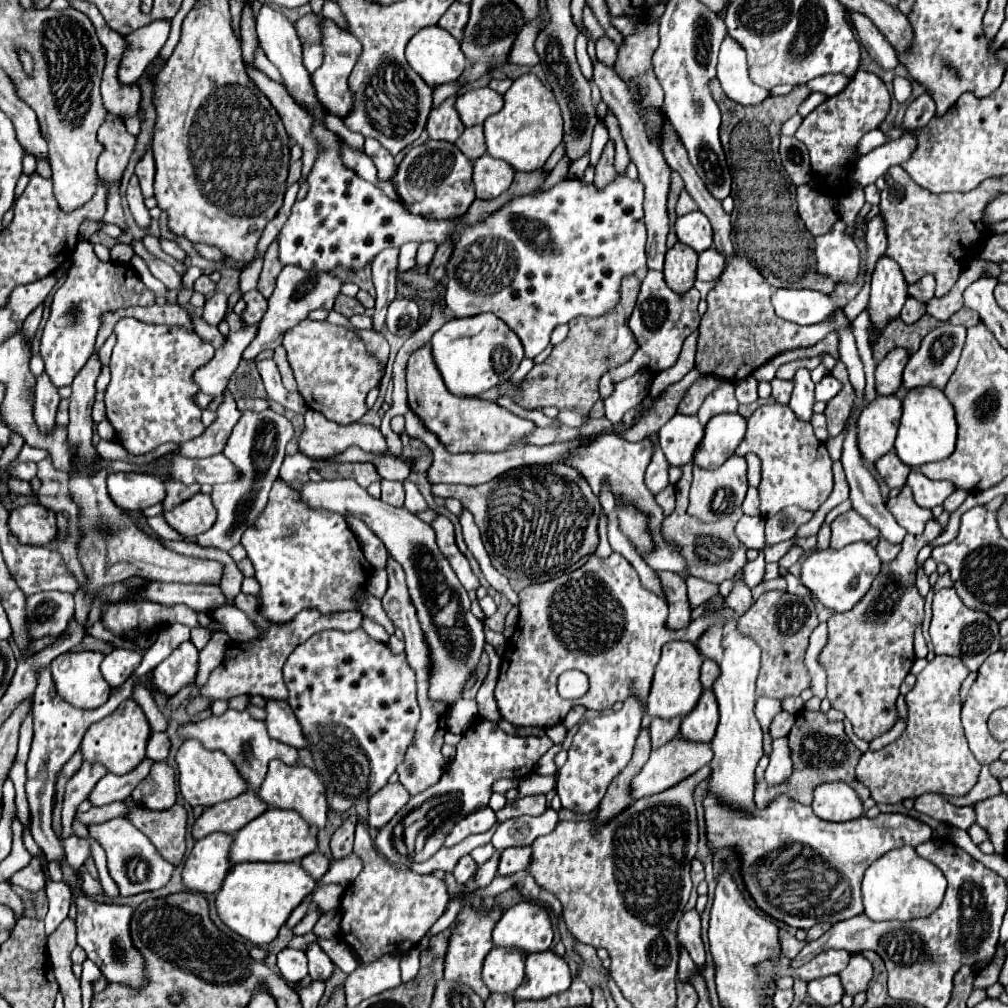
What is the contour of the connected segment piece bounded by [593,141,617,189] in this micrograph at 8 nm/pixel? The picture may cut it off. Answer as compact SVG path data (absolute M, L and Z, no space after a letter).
M607 141L607 145L603 149L603 155L601 155L601 161L595 167L595 181L593 181L593 185L597 189L603 189L603 185L609 185L617 177L617 171L613 167L613 151L615 151L613 141Z

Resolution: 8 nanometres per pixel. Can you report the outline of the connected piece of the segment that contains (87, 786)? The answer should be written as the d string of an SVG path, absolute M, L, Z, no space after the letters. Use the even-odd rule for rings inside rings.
M83 761L81 769L67 781L65 785L65 795L63 795L63 811L61 811L61 839L73 837L73 829L71 829L71 817L75 817L75 809L81 801L87 799L87 795L91 793L91 789L95 787L95 783L107 773L107 769L99 763L89 763Z

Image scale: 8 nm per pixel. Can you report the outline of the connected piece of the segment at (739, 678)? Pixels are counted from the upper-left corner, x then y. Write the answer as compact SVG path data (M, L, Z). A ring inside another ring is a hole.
M737 619L725 621L723 625L711 625L705 629L703 637L697 641L699 651L713 659L719 665L719 677L713 683L713 693L719 703L719 725L715 733L715 741L711 741L711 747L715 751L715 757L711 761L711 793L715 793L725 803L753 811L753 781L755 781L755 767L759 759L763 757L763 743L761 743L761 727L755 719L753 707L755 707L755 681L759 675L759 661L761 661L761 649L755 645L755 641L747 635L741 635L737 631Z

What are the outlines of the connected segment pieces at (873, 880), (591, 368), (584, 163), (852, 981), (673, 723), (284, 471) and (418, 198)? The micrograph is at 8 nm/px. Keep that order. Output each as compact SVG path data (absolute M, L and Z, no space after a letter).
M905 845L885 853L865 871L863 877L865 915L873 921L887 921L887 919L907 921L915 917L927 917L941 905L945 889L947 879L943 877L941 869L931 865L927 859L919 857L913 847Z
M635 275L623 277L621 289L619 289L621 299L619 299L619 305L615 305L615 309L611 309L611 313L607 313L603 317L595 317L595 319L593 317L575 317L575 321L569 321L567 339L553 347L553 351L545 359L545 363L535 365L519 389L511 387L505 381L499 387L501 395L509 395L517 405L521 405L525 409L543 409L543 407L553 405L557 409L571 407L571 409L579 411L581 415L587 415L591 411L593 403L599 399L599 387L597 387L599 377L605 371L629 361L629 357L637 349L637 341L635 341L631 329L627 327L627 321L635 307L639 287L641 287L641 281Z
M589 153L575 161L569 168L568 178L578 179L583 176L589 165Z
M851 955L851 961L843 973L839 973L841 983L845 987L847 995L857 995L859 991L865 991L871 977L873 977L873 967L863 955Z
M675 717L671 721L659 721L659 719L653 719L651 721L651 727L649 727L649 735L651 735L651 745L657 749L665 743L669 743L671 739L675 739L679 735L679 725L681 725L681 719Z
M295 453L295 455L285 457L285 461L281 465L281 471L279 471L279 477L283 477L285 483L289 483L293 489L299 491L309 481L309 471L311 469L317 469L315 461L301 455L301 453Z
M429 139L421 147L415 147L407 153L403 163L397 167L393 185L399 191L399 197L409 213L429 219L459 219L475 201L471 173L473 161L467 159L453 143Z

